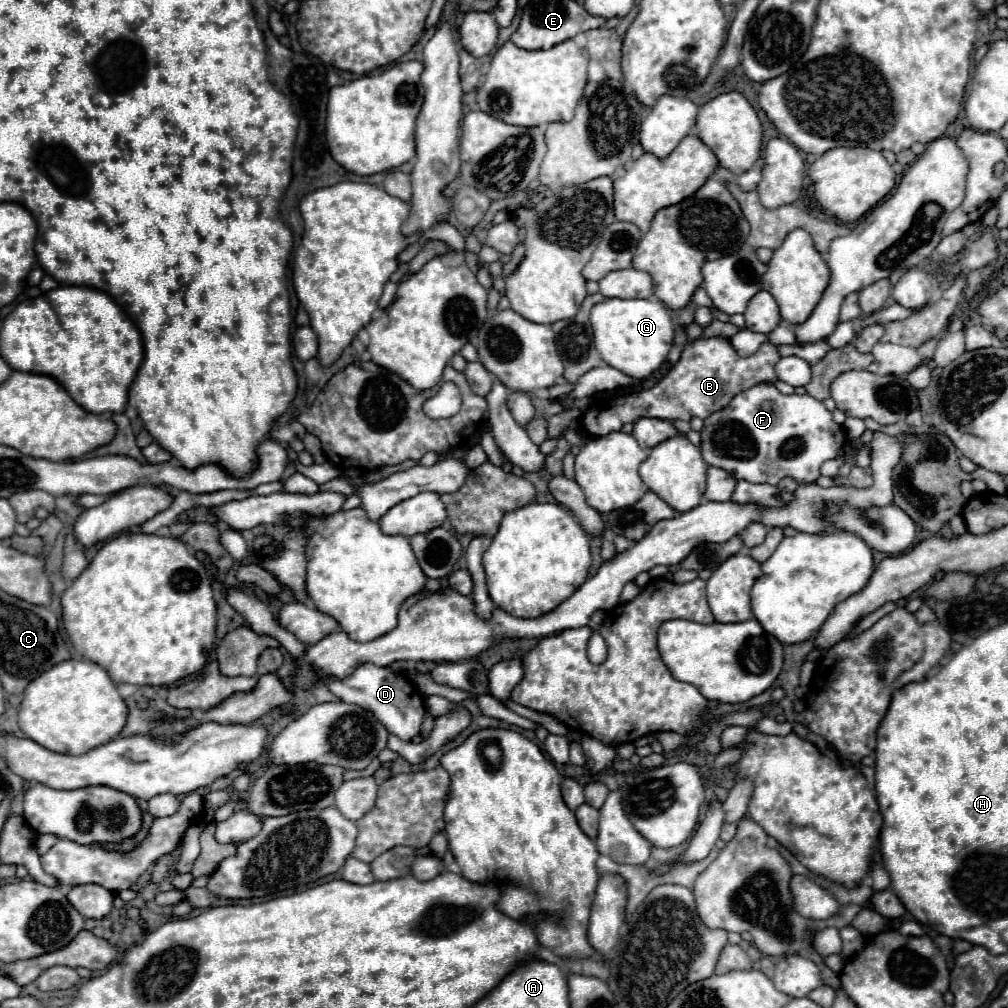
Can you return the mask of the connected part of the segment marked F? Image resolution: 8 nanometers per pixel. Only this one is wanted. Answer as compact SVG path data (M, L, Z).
M758 384L740 392L732 402L704 420L702 458L706 464L728 470L736 480L778 484L790 476L798 484L814 482L822 462L836 458L846 434L832 420L824 404L808 394L780 394L774 386Z

